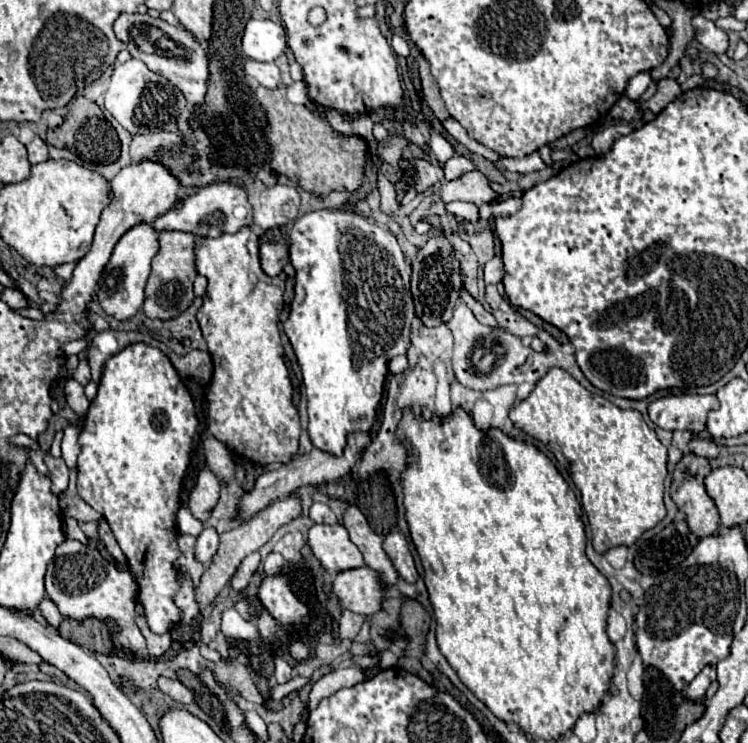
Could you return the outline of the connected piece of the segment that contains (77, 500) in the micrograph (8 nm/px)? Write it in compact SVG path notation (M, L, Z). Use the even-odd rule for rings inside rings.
M71 470L69 476L69 488L59 496L59 506L63 516L71 516L79 522L97 522L101 516L99 512L95 512L85 500L81 500L81 496L75 490L75 482L77 482L77 470Z

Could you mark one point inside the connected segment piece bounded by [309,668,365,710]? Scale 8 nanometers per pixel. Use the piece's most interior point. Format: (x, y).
(346, 677)

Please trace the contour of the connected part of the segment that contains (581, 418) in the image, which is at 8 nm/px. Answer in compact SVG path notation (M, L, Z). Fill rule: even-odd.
M551 368L535 384L535 390L511 408L509 418L517 428L547 444L559 464L566 464L572 481L581 492L583 510L593 532L593 548L597 552L607 552L621 544L631 546L645 530L665 518L663 480L667 476L667 448L657 440L655 432L645 424L637 410L621 410L607 398L585 390L563 368Z

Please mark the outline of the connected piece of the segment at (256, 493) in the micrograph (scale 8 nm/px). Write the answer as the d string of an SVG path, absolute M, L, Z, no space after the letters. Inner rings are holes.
M349 434L349 440L347 440L347 448L343 452L343 456L331 456L327 452L321 452L317 448L313 448L309 454L303 454L303 456L295 456L289 464L283 464L281 468L277 470L267 470L263 472L257 482L255 482L255 488L245 494L241 498L241 516L243 518L251 518L253 514L257 514L259 510L263 510L265 506L269 506L271 502L283 498L283 496L289 496L291 492L295 492L297 488L301 486L307 486L307 484L323 484L323 482L331 482L331 480L337 480L341 476L345 476L353 466L355 466L355 460L357 460L357 452L359 450L365 450L369 446L371 438L369 434Z

